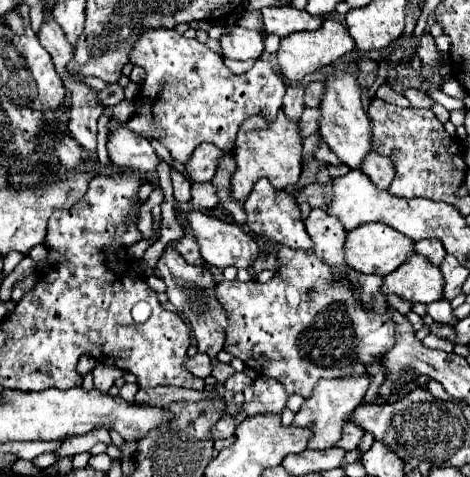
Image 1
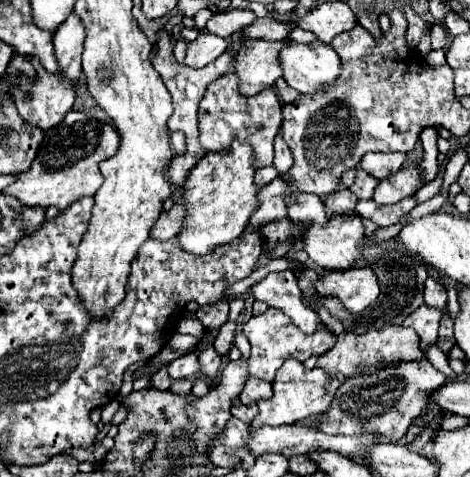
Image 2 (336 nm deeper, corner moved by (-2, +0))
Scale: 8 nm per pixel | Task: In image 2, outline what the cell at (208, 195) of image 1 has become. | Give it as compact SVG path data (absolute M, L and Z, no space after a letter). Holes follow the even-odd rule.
M175 202L169 212L161 212L159 220L157 220L155 226L151 228L151 238L159 240L159 242L165 242L165 240L177 236L179 230L181 230L181 224L183 224L183 220L185 220L185 214L187 214L187 210L185 210L183 206L185 206L185 204Z

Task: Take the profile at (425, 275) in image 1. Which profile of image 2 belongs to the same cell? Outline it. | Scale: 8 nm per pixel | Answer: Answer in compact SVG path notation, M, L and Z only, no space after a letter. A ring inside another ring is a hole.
M375 262L351 268L347 272L327 272L317 280L315 288L321 296L337 296L349 312L365 310L381 294Z

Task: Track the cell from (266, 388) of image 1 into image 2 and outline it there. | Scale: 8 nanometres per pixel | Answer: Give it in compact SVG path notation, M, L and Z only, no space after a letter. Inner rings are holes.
M249 378L243 392L239 394L239 400L243 404L257 404L261 400L269 400L271 398L271 382L259 380L259 378Z

